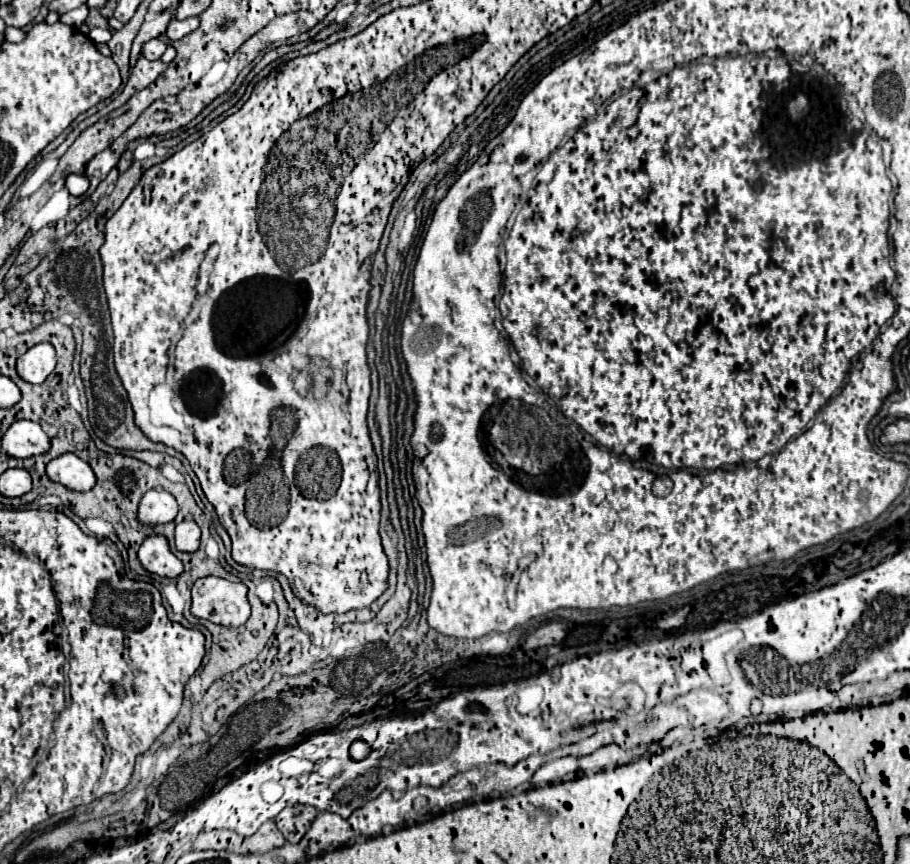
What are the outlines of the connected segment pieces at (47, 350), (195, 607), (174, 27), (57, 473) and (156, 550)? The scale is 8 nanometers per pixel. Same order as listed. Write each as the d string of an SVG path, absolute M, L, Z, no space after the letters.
M42 342L32 346L18 358L18 376L30 384L42 384L56 366L56 350L52 344Z
M206 576L192 586L192 614L220 626L242 626L250 618L248 586L218 576Z
M194 16L194 18L186 18L186 20L176 20L176 18L172 18L166 34L168 34L170 40L180 40L180 38L188 36L190 32L194 32L198 26L200 26L200 20L198 20L196 16Z
M66 452L66 454L50 460L46 464L46 474L50 480L54 480L70 490L76 490L76 492L90 490L96 484L96 476L94 476L90 464L72 452Z
M148 536L138 550L138 558L148 572L166 578L176 578L182 574L182 562L172 554L168 540L164 536Z

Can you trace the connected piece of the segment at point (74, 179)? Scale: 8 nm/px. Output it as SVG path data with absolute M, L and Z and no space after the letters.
M70 174L66 178L66 188L72 196L84 196L88 192L88 178L78 176L78 174Z

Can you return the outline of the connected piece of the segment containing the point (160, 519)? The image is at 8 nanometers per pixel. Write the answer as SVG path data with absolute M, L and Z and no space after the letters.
M152 488L144 494L144 498L140 500L140 508L138 508L138 520L142 524L154 526L154 524L166 524L172 522L178 514L178 504L176 498L162 490L162 488Z

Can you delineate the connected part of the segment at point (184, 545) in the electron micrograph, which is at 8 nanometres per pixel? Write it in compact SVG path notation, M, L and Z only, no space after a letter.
M182 520L176 524L176 548L180 552L196 552L200 546L200 528L194 520Z

